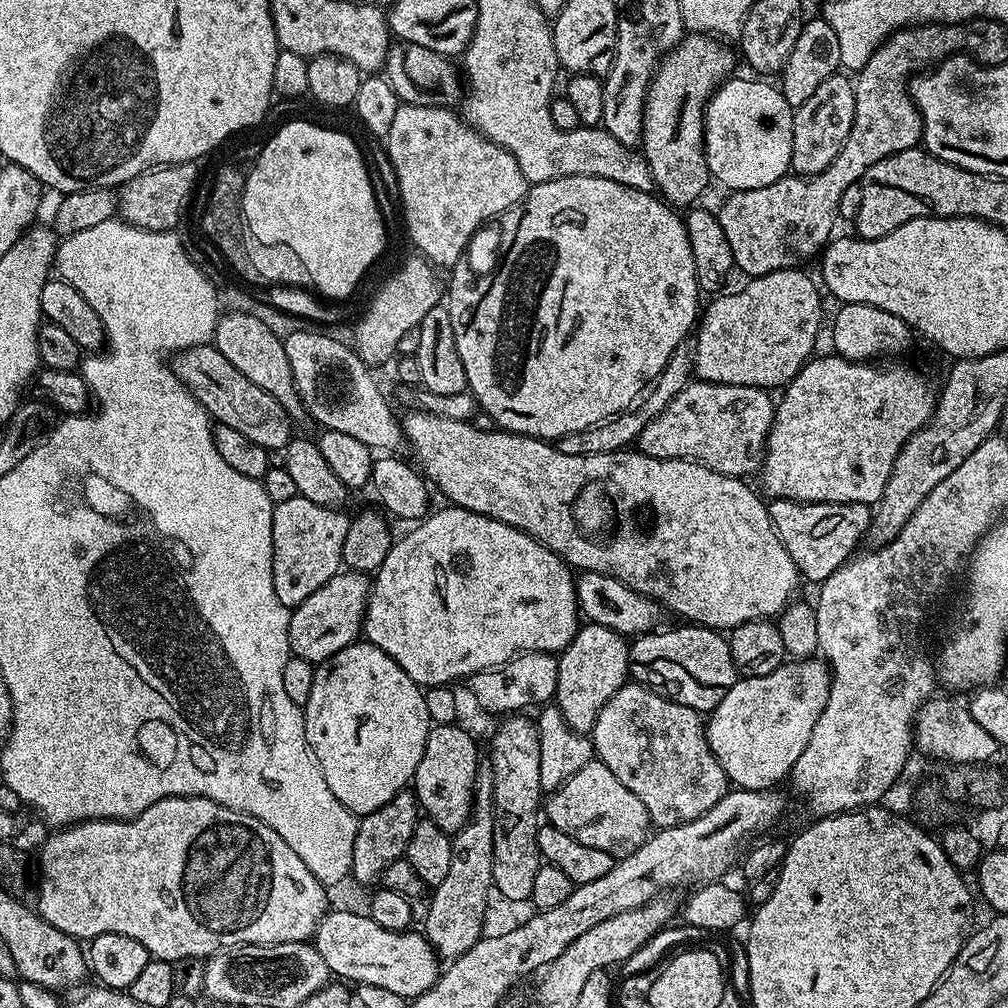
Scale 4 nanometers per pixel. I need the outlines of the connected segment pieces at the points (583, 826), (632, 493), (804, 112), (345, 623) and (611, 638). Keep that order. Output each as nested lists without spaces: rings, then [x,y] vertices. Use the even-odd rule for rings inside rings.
[[[593,758],[582,770],[578,770],[562,787],[555,789],[552,796],[543,801],[542,812],[547,823],[567,836],[573,836],[582,846],[595,846],[606,850],[606,854],[617,858],[634,854],[638,846],[647,842],[650,835],[650,821],[646,806],[618,778],[610,766]]]
[[[412,410],[409,413],[409,416],[403,417],[402,420],[403,439],[406,444],[412,447],[419,471],[435,487],[436,484],[440,487],[441,494],[448,499],[445,501],[451,502],[455,507],[465,508],[468,512],[477,512],[522,530],[526,535],[539,540],[554,554],[562,557],[573,569],[580,572],[601,572],[610,578],[618,578],[618,582],[622,582],[636,592],[641,592],[642,595],[649,596],[650,599],[656,601],[661,609],[668,611],[669,608],[670,611],[685,616],[688,619],[685,621],[701,628],[731,630],[751,620],[776,618],[795,597],[792,595],[796,592],[798,573],[790,554],[786,554],[786,546],[782,546],[776,528],[772,525],[772,519],[768,513],[768,504],[765,501],[760,501],[761,493],[759,491],[756,493],[748,485],[748,482],[739,476],[723,476],[710,471],[706,466],[695,464],[689,460],[659,460],[653,456],[646,456],[639,450],[594,454],[593,456],[562,454],[562,450],[555,443],[535,440],[533,436],[518,436],[514,432],[503,430],[484,432],[481,428],[474,427],[467,420],[442,418],[419,410]]]
[[[837,74],[826,78],[814,94],[802,106],[795,109],[793,118],[793,152],[791,171],[805,178],[811,178],[826,170],[834,158],[842,150],[846,138],[850,138],[850,130],[854,126],[854,94],[853,81],[847,75]]]
[[[351,570],[337,572],[330,582],[318,586],[306,602],[291,609],[288,647],[291,655],[309,660],[313,666],[323,664],[338,650],[357,643],[364,623],[364,611],[368,605],[370,580],[365,573]]]
[[[588,622],[576,629],[572,641],[559,653],[554,704],[576,732],[591,733],[602,706],[606,706],[606,702],[610,702],[610,698],[614,698],[614,694],[629,679],[629,647],[629,641],[619,632]]]

